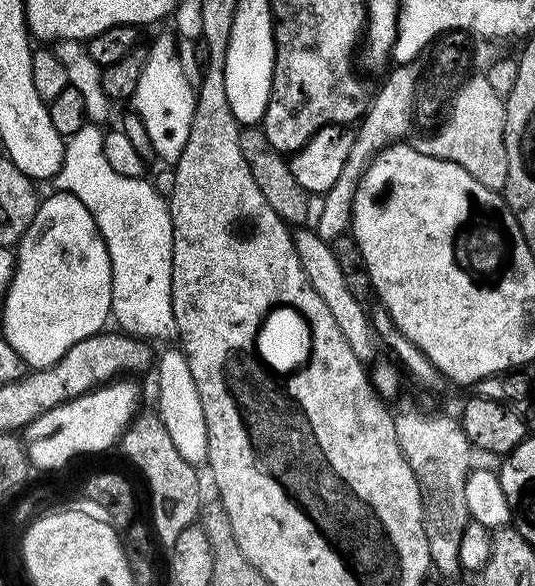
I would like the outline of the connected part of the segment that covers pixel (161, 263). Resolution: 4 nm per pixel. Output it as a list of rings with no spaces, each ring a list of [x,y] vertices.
[[[88,122],[77,134],[66,137],[61,170],[53,177],[54,187],[76,196],[93,214],[97,230],[109,250],[111,263],[111,314],[124,333],[146,338],[148,341],[176,339],[173,302],[171,301],[171,267],[173,266],[173,222],[168,201],[143,178],[125,178],[109,166],[109,158],[103,153],[104,129]]]

